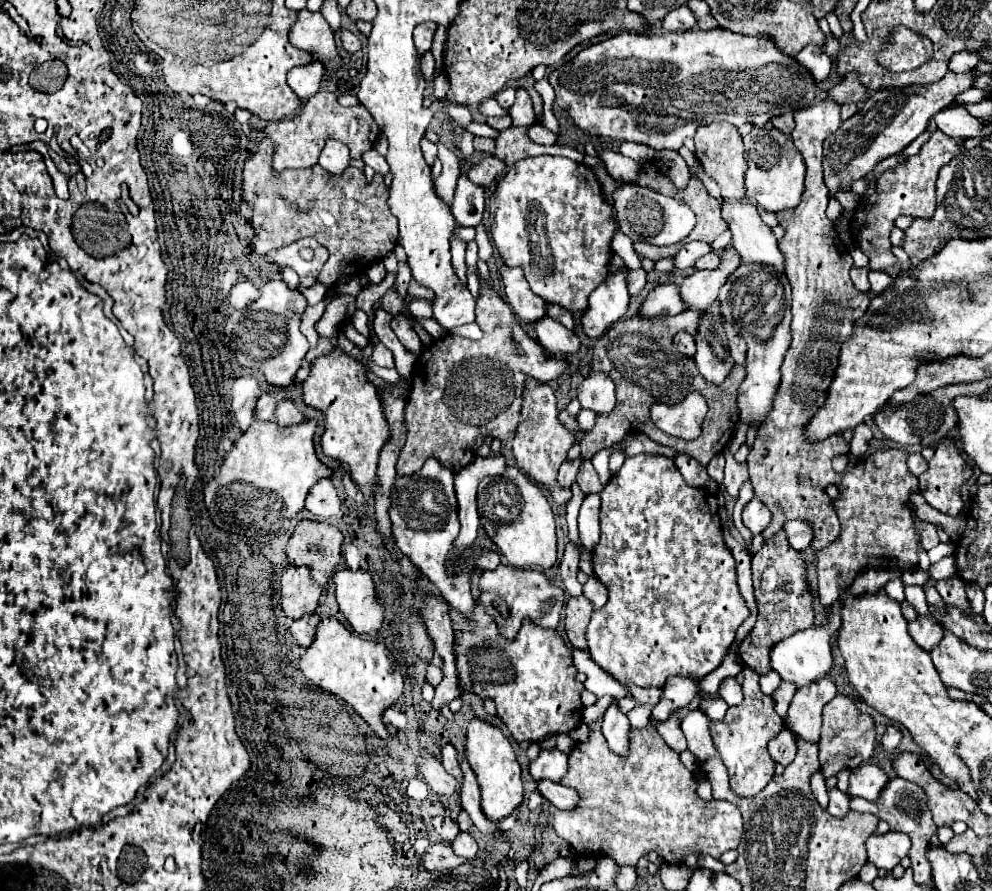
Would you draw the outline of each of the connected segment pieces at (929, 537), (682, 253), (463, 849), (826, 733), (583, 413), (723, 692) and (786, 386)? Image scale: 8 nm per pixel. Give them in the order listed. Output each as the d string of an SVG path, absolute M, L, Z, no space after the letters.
M918 521L918 533L922 537L922 545L924 547L936 547L940 543L938 539L938 533L936 533L936 527L932 523L924 523L924 521Z
M698 241L696 243L688 243L674 257L676 259L676 267L678 269L688 269L688 267L692 267L696 263L696 259L700 259L702 255L706 255L710 251L712 251L712 245L708 245L708 243L698 243Z
M462 831L458 839L452 841L452 847L454 847L454 853L462 859L472 859L478 853L478 843L468 831Z
M836 695L830 703L824 707L824 721L822 721L822 737L820 737L820 763L824 777L832 777L834 773L858 767L858 763L864 763L872 757L874 751L874 719L866 713L860 713L854 699L846 695Z
M580 409L578 413L578 425L582 427L582 431L590 431L594 427L594 411L586 411L586 409Z
M730 677L726 681L722 681L718 695L728 703L728 705L738 705L742 703L742 687Z
M822 99L796 111L794 119L796 129L792 131L792 141L808 167L806 189L800 205L778 213L778 221L786 229L778 245L786 257L786 277L792 287L792 343L782 363L782 383L774 399L774 409L758 429L754 447L750 449L748 471L756 497L772 511L772 521L768 529L762 531L762 537L774 537L788 519L800 517L814 525L812 547L820 551L840 533L834 499L828 497L826 487L836 483L832 457L848 451L848 447L842 435L806 443L802 427L824 403L826 389L838 365L840 345L852 337L852 325L868 309L870 293L858 291L854 283L850 283L852 257L840 243L834 223L826 217L828 187L822 175L822 143L842 123L840 105L832 99Z

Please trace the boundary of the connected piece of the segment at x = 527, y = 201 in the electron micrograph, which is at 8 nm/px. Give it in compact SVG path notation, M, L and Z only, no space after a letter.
M540 155L535 157L528 157L524 161L518 161L514 165L516 171L508 171L506 177L502 177L502 181L496 185L496 191L490 195L490 201L488 201L488 207L490 207L490 233L492 233L492 239L494 239L494 247L498 249L504 265L508 267L520 267L526 275L526 281L530 285L530 289L540 295L546 303L556 303L564 309L568 309L570 313L582 313L586 307L588 307L588 297L590 293L602 283L606 281L608 277L608 269L610 269L610 261L612 261L612 239L614 239L614 233L616 233L616 221L612 217L612 207L610 203L606 201L604 193L602 193L602 187L598 183L598 177L594 177L594 172L591 168L579 165L573 162L569 158L563 156L552 155Z

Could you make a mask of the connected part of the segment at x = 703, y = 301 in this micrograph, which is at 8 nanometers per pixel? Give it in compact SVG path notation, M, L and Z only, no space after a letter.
M726 247L722 251L722 263L714 271L694 271L692 275L684 277L680 285L680 295L686 307L694 307L696 311L704 311L704 307L712 305L718 297L718 289L726 281L726 277L740 265L740 255L734 247Z

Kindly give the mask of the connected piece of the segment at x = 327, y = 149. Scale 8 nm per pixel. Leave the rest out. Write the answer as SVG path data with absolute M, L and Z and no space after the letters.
M328 139L322 153L320 153L320 161L318 165L322 169L326 169L332 175L340 175L348 165L350 165L350 151L344 143Z

